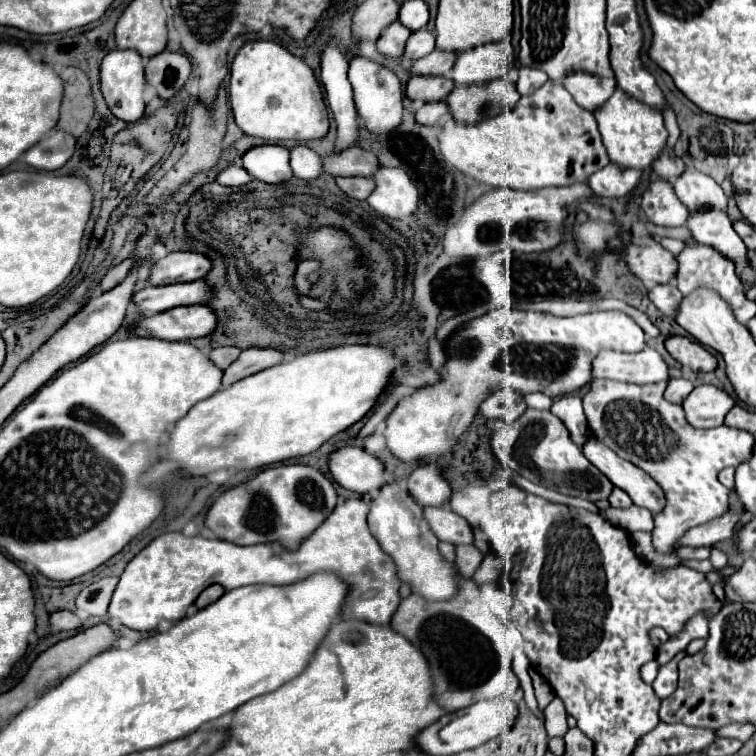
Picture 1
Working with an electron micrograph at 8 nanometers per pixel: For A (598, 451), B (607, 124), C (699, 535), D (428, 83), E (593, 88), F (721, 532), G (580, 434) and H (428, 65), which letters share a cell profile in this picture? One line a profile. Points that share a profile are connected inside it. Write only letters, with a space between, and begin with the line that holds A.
A
B
C F
D
E
G
H

